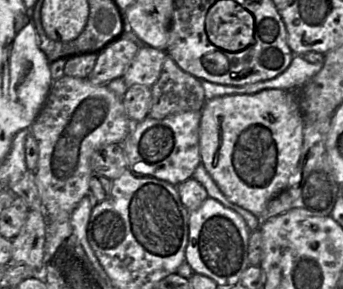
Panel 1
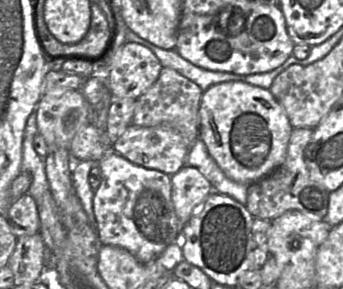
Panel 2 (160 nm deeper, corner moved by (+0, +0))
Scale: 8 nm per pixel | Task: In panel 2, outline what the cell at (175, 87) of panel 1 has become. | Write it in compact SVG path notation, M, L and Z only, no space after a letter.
M163 67L156 82L137 98L131 124L141 127L172 126L191 147L199 138L199 109L203 92L197 84L176 70Z

